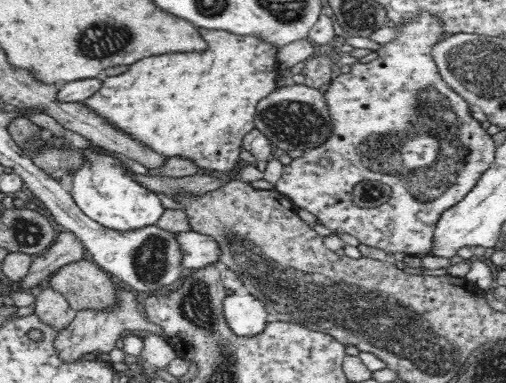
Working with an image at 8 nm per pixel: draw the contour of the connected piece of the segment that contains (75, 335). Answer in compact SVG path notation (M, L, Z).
M110 280L114 284L114 303L112 307L104 309L86 308L76 311L75 318L61 329L55 338L55 348L61 355L61 359L69 362L81 359L83 354L93 353L94 355L108 354L115 349L115 343L122 338L126 332L133 330L149 331L152 334L160 335L161 328L153 322L149 322L141 310L137 292L128 285Z

